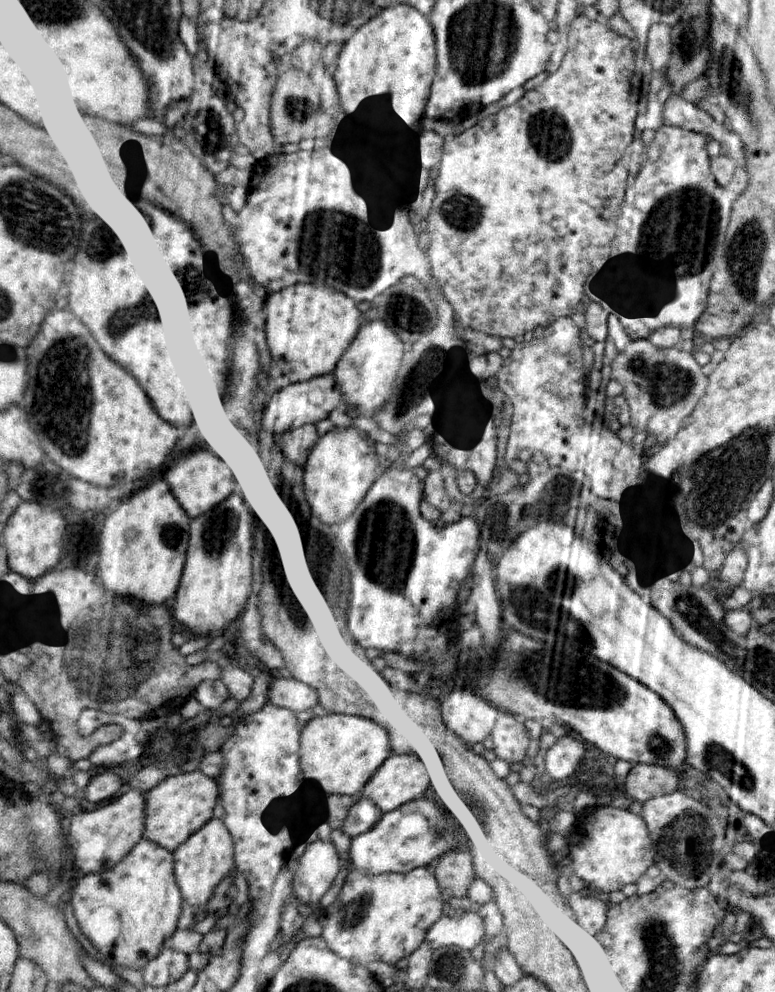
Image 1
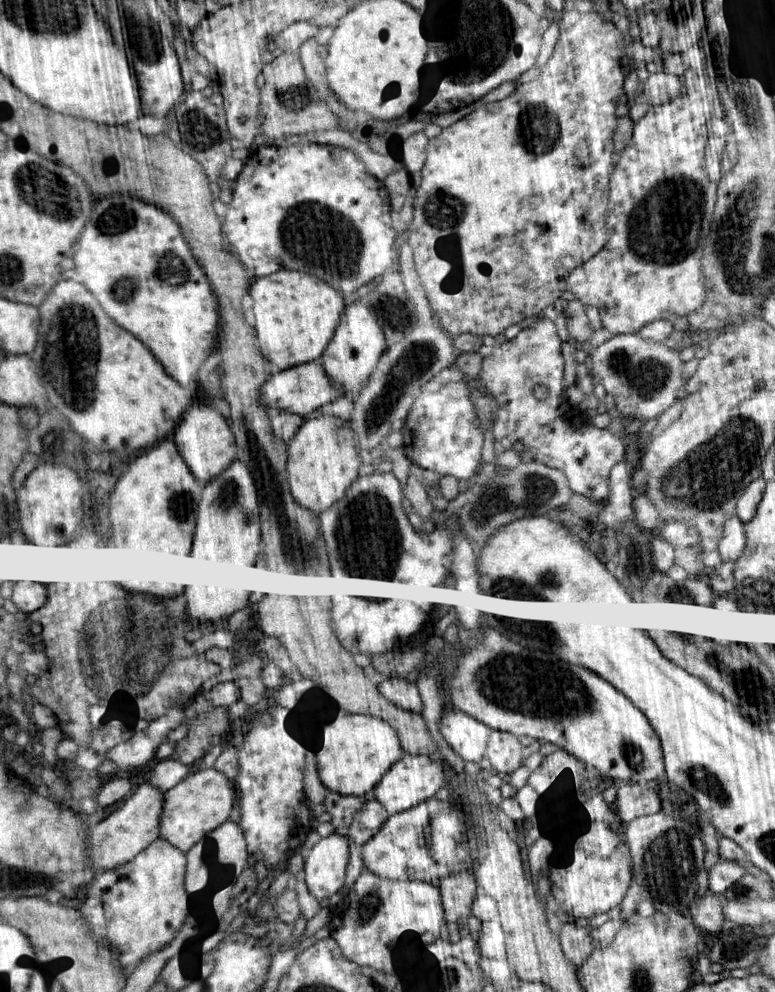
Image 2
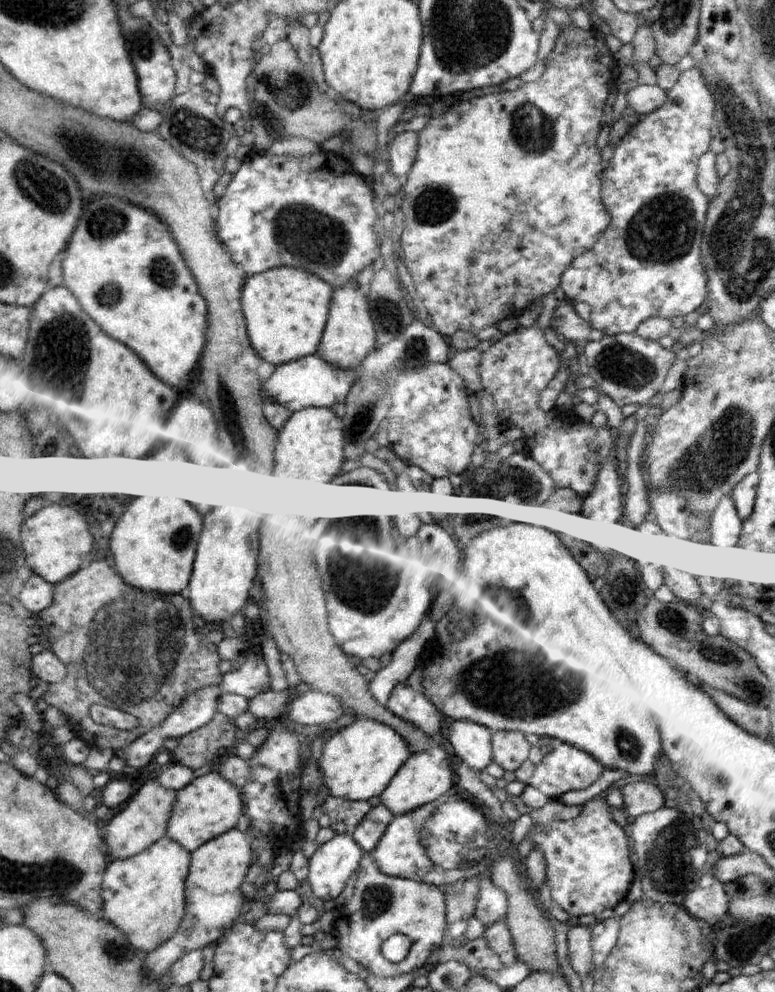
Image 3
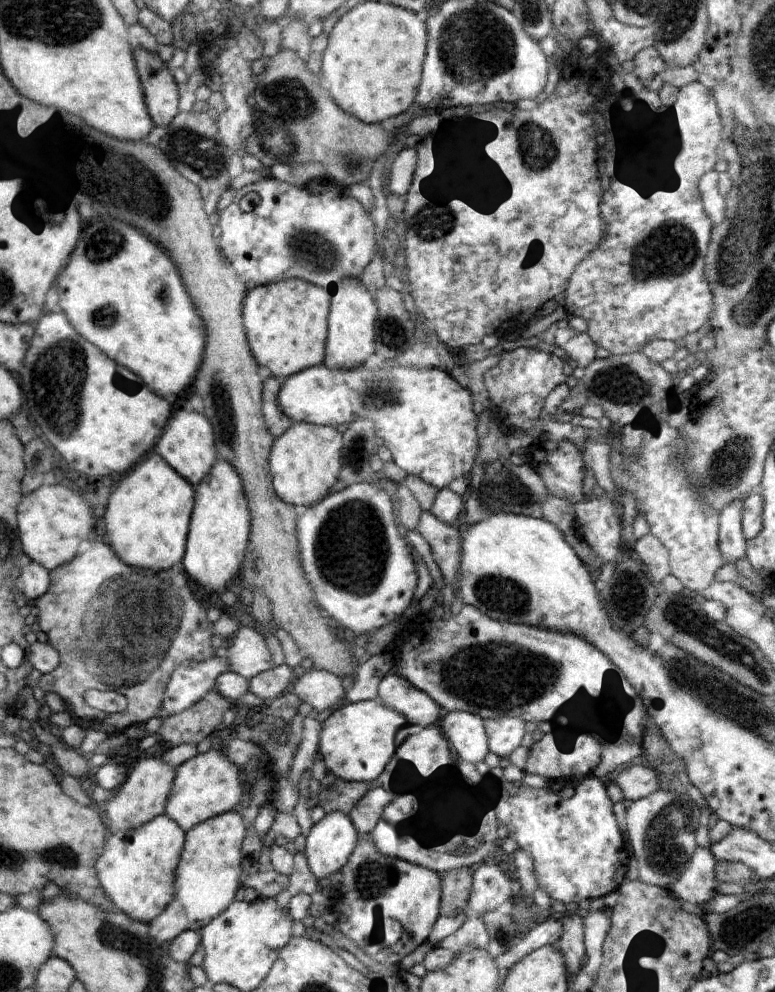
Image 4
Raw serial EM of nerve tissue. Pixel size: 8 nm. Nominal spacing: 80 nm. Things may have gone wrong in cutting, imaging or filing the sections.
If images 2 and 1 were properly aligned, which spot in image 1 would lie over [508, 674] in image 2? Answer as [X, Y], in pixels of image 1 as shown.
[516, 661]

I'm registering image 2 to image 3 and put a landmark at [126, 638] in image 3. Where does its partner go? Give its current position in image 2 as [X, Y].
[120, 634]

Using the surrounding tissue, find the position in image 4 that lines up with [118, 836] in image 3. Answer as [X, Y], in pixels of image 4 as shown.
[114, 820]

